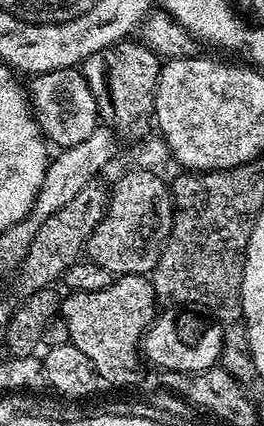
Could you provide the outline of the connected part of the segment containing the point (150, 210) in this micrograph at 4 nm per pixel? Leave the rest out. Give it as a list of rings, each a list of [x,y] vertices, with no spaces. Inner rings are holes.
[[[131,167],[111,188],[109,208],[95,226],[87,245],[88,259],[103,266],[114,277],[152,273],[173,229],[173,194],[167,180],[156,171]]]

